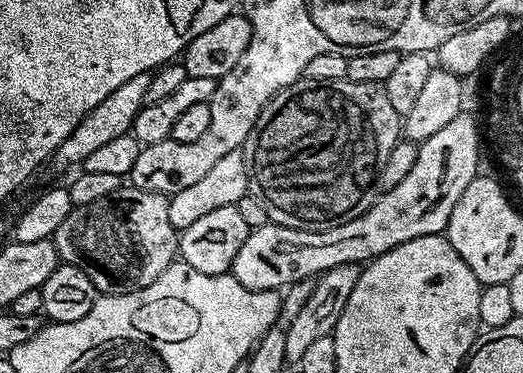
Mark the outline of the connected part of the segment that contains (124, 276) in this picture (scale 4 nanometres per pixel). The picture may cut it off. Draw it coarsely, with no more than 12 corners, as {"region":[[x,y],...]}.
{"region":[[124,184],[73,206],[61,263],[101,295],[154,284],[178,258],[169,195]]}

